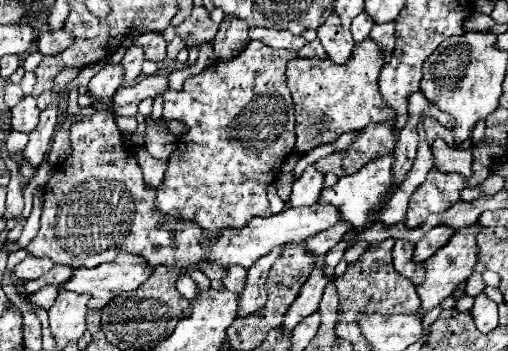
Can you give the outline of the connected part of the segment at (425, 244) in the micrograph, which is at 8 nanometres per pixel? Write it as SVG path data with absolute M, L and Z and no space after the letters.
M434 226L430 228L422 238L420 242L416 244L416 250L414 250L414 262L424 262L428 260L430 256L434 256L434 252L438 248L442 248L442 244L446 244L446 240L450 240L450 236L454 234L452 228L446 228L446 226Z

